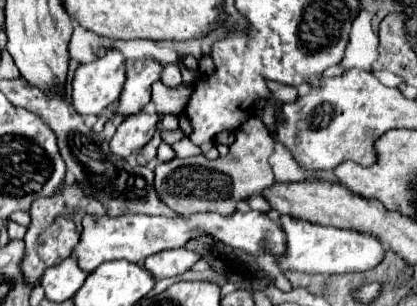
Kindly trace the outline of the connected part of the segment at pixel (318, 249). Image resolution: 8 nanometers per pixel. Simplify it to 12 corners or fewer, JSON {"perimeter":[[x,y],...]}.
{"perimeter":[[280,217],[280,269],[354,273],[386,253],[376,235]]}

